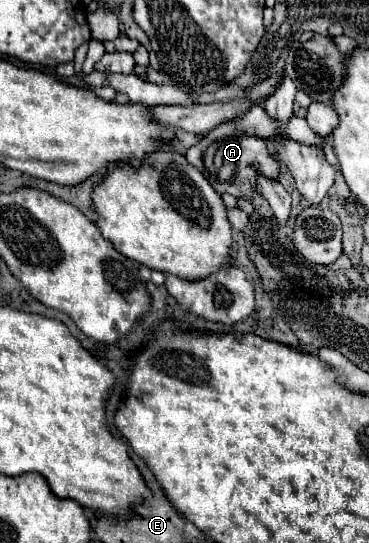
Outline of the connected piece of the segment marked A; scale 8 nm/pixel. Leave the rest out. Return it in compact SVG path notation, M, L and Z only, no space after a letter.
M222 123L216 129L212 129L208 135L204 135L198 145L186 151L186 159L204 173L204 177L218 193L230 193L234 197L248 201L252 201L252 197L260 191L258 175L264 175L270 181L278 181L280 175L280 163L276 155L270 151L266 137L240 131L236 129L236 125L228 123Z

